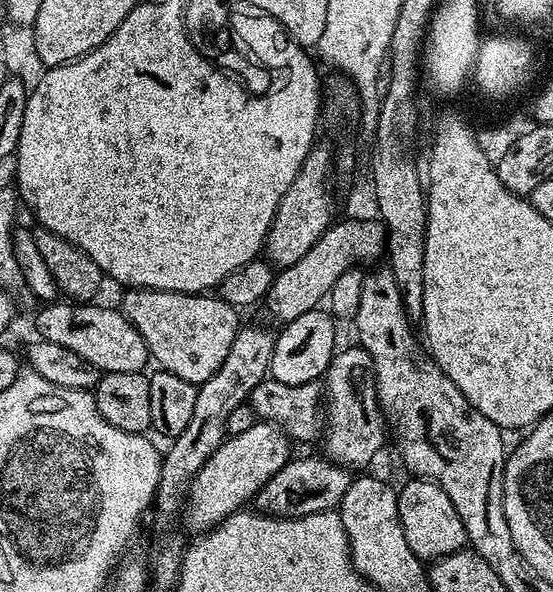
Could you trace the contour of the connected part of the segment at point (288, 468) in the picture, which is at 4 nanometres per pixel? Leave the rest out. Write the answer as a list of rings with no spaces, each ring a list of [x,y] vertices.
[[[308,455],[305,459],[293,457],[286,465],[282,465],[282,469],[278,469],[278,473],[274,473],[274,477],[270,477],[262,489],[258,489],[254,500],[255,510],[262,515],[272,515],[275,519],[297,519],[337,510],[353,476],[349,468],[317,455]]]

